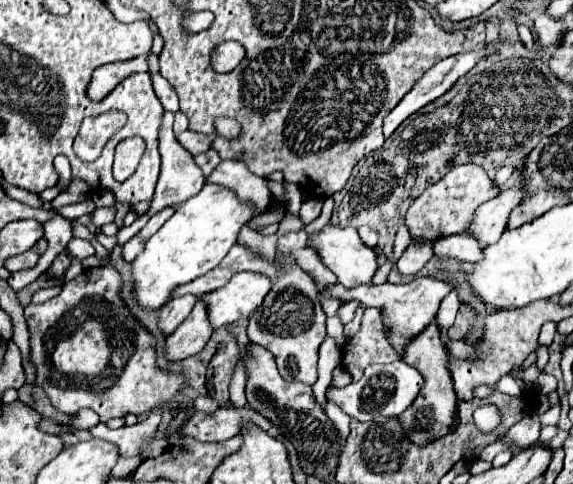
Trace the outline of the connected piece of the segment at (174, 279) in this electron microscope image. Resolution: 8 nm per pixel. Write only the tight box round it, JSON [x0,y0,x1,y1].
[131,182,249,310]

